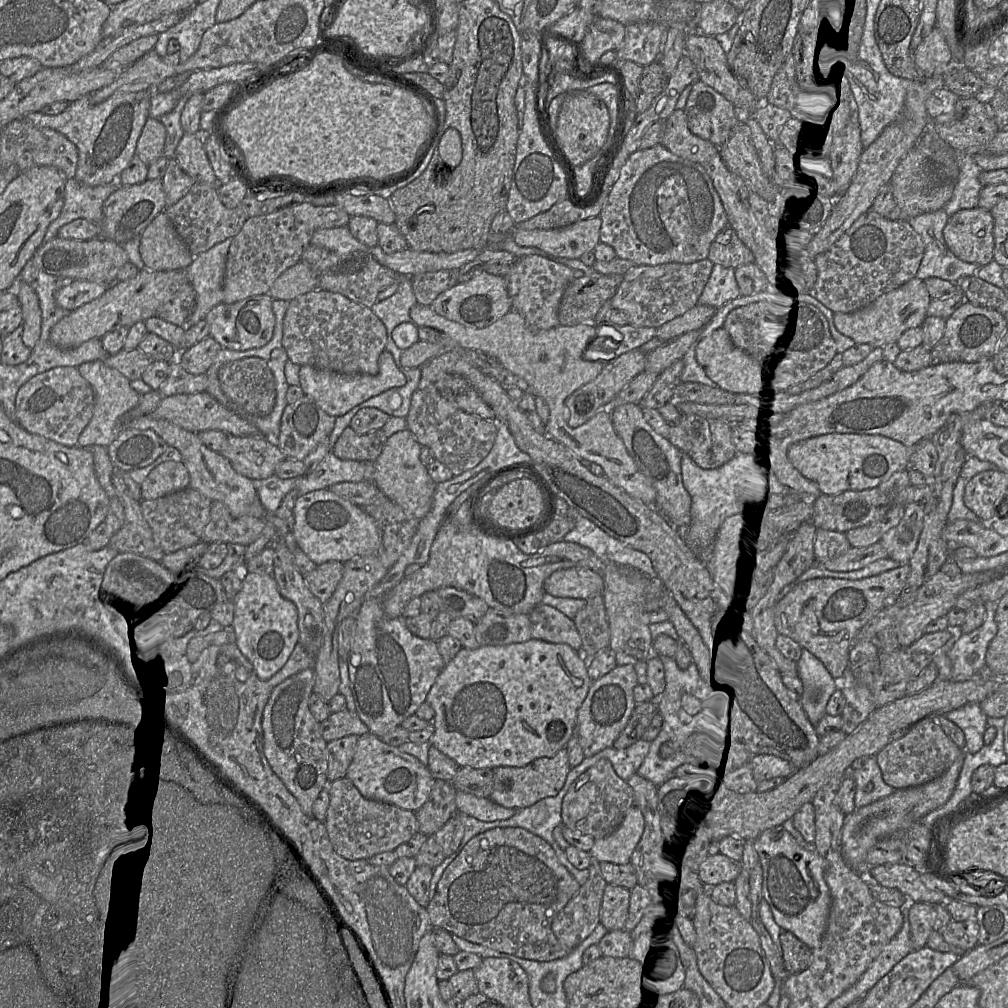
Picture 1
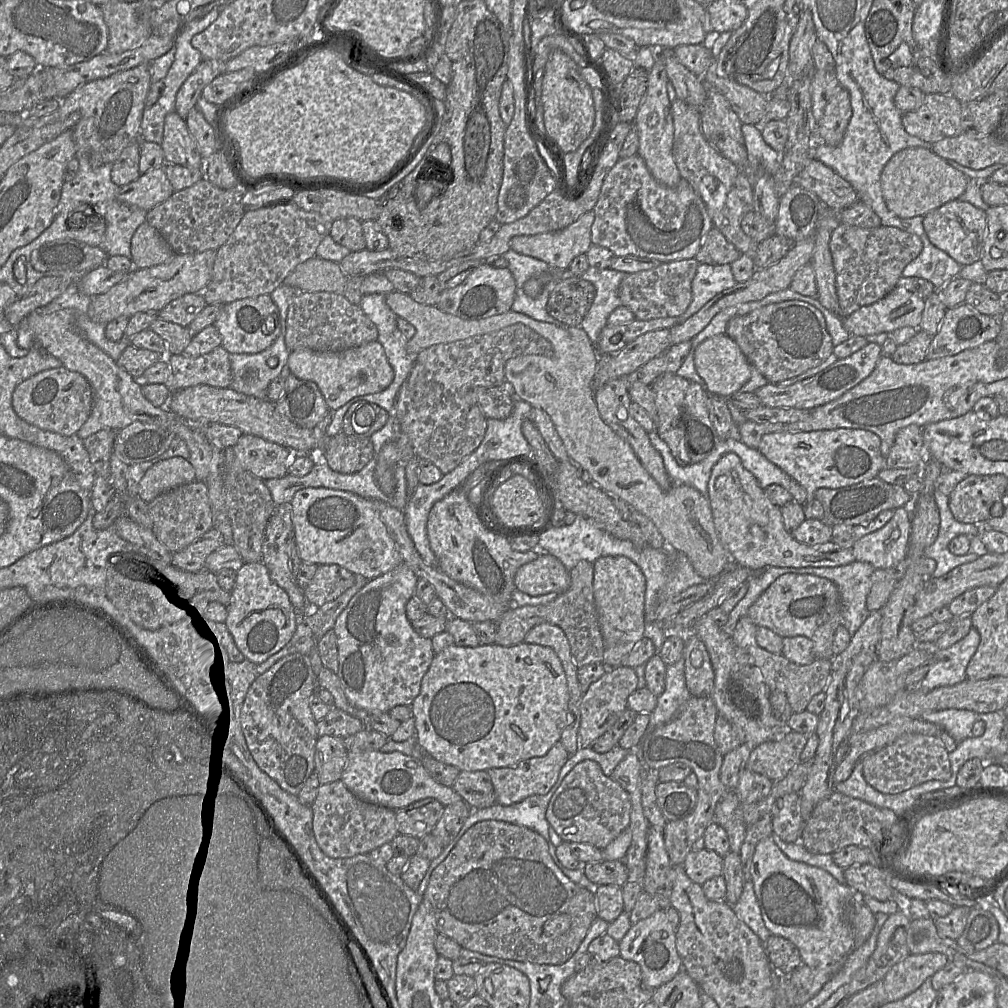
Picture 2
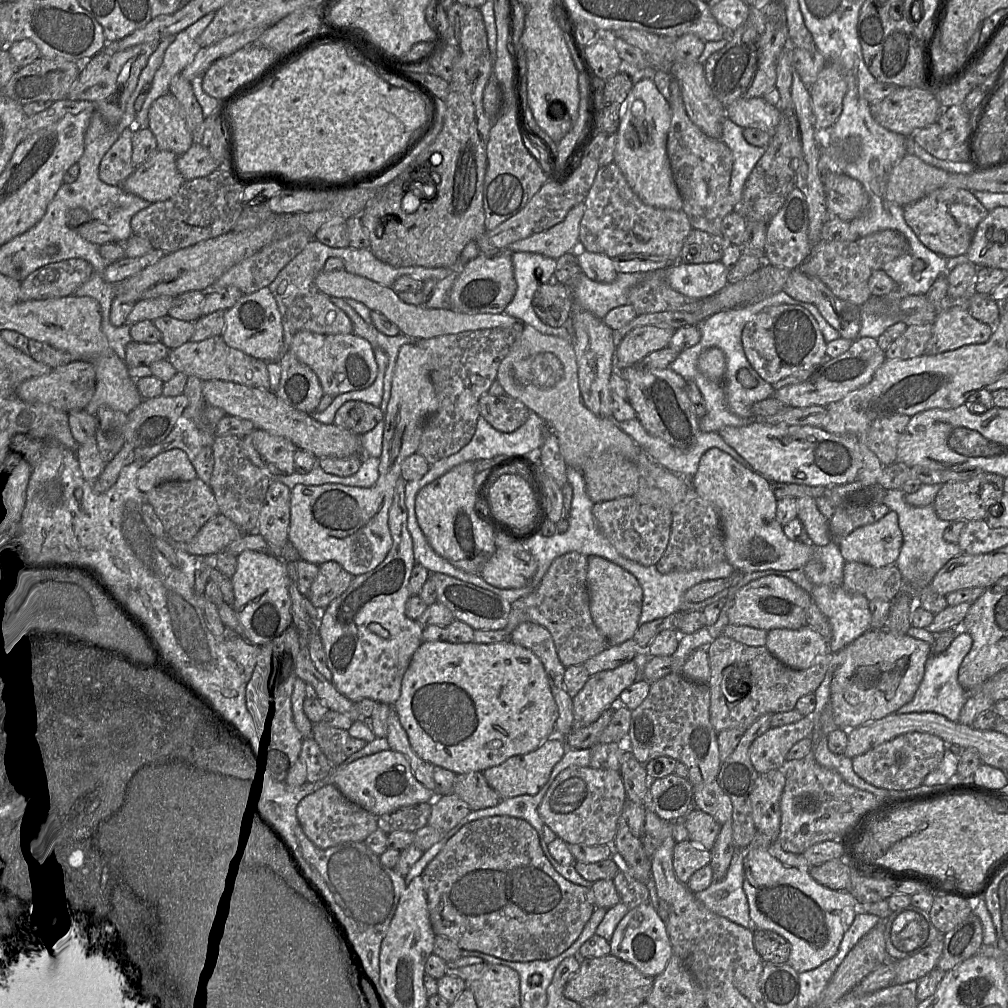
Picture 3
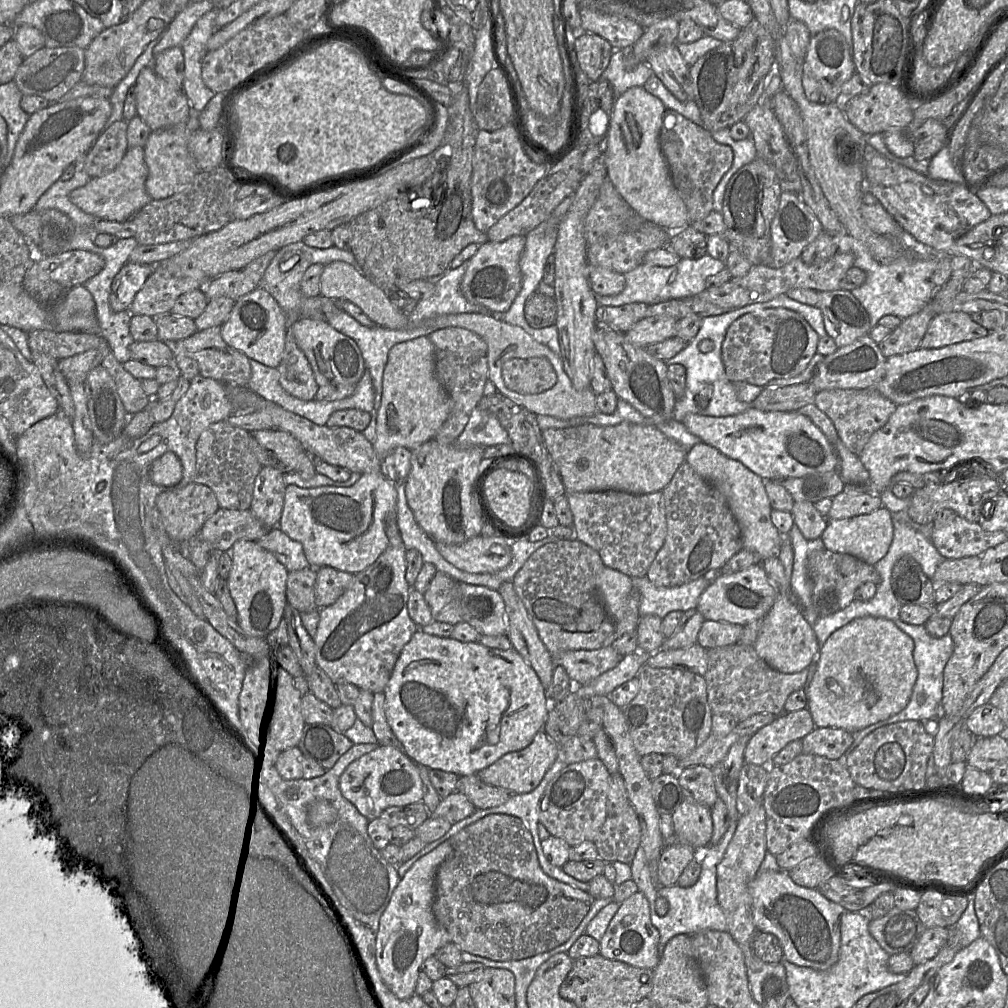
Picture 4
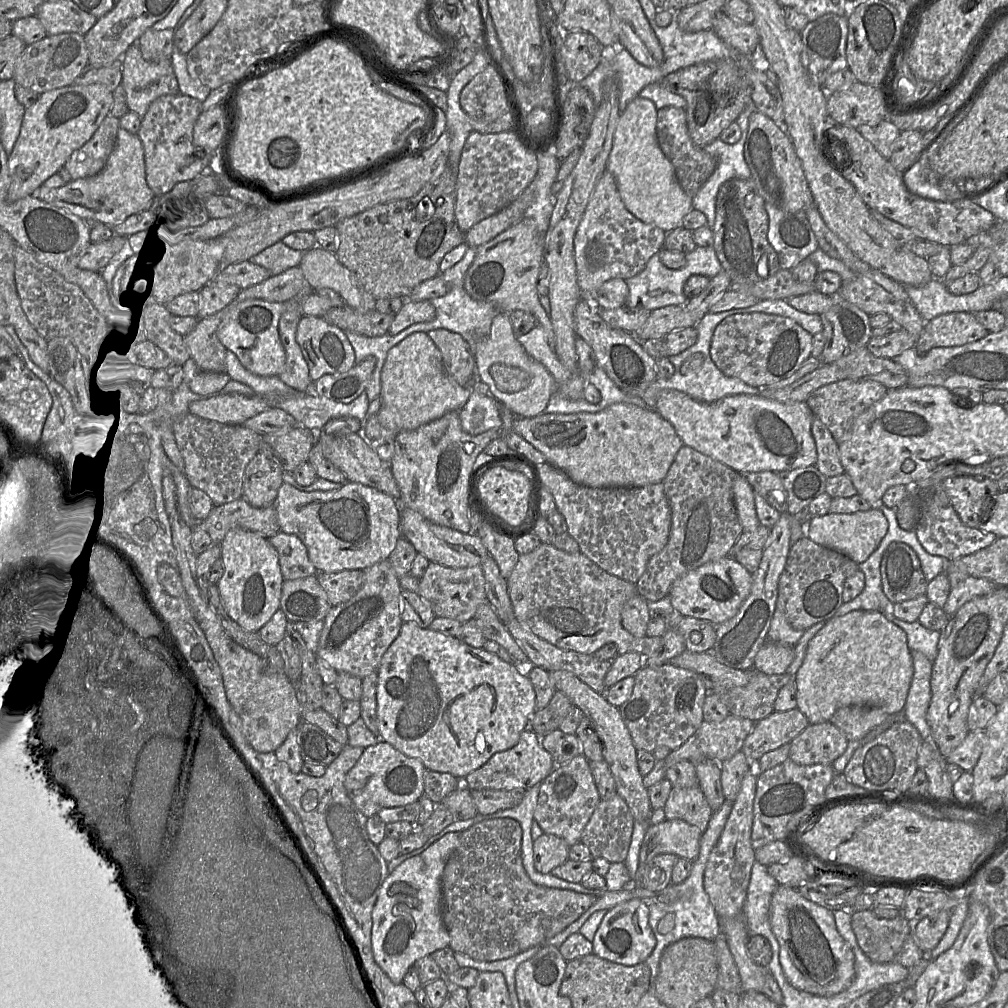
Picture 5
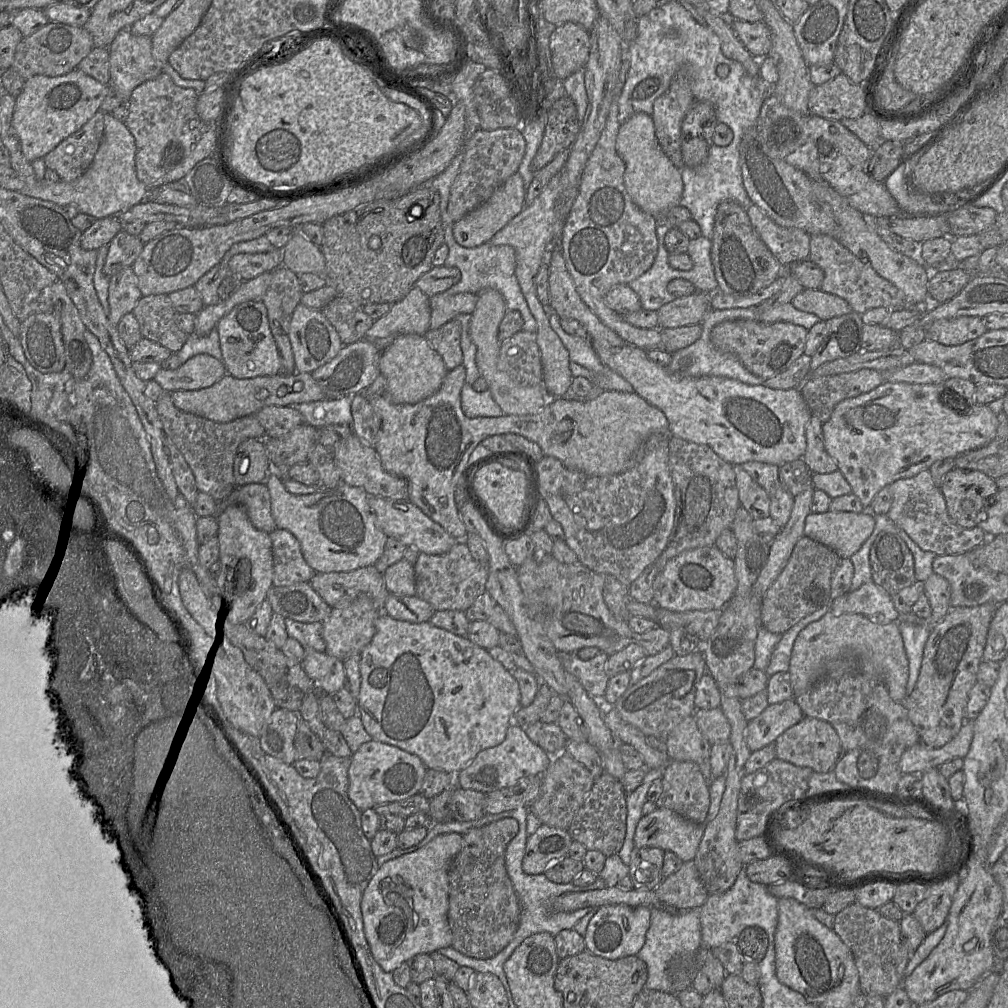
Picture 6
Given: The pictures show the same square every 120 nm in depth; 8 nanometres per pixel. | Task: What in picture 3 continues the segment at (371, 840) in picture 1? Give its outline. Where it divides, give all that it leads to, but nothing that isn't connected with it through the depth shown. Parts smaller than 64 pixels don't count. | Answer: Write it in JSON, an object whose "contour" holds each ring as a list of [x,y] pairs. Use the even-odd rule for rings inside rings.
{"contour":[[[334,784],[326,785],[304,797],[297,806],[297,818],[306,836],[321,849],[345,842],[364,842],[379,828],[378,816],[346,798]]]}

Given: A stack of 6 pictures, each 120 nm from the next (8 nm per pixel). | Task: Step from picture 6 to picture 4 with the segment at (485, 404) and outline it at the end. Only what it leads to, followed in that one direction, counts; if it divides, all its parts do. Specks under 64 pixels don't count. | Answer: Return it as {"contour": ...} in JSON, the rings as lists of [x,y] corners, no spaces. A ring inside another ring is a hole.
{"contour":[[[477,406],[463,432],[453,443],[459,449],[473,446],[487,448],[498,444],[511,444],[508,432],[491,413]]]}

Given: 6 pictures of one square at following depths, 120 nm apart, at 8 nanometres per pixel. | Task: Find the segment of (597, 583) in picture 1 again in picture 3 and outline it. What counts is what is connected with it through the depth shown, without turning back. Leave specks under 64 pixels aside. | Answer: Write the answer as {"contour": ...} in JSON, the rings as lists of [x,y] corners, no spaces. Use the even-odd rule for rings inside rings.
{"contour":[[[520,542],[498,548],[478,573],[487,583],[497,588],[521,588],[537,570],[537,561]]]}

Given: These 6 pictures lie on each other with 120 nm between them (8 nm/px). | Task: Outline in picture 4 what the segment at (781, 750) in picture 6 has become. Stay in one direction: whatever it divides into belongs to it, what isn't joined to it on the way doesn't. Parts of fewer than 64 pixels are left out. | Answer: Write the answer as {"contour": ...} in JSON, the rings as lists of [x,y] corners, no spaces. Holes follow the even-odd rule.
{"contour":[[[816,727],[801,739],[802,754],[839,759],[854,741],[853,733],[841,728]]]}

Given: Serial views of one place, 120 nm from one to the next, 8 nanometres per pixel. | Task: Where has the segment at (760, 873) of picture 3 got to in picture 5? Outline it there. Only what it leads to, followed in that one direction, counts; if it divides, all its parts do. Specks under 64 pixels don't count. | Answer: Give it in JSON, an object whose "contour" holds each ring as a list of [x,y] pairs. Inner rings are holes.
{"contour":[[[779,885],[770,904],[770,925],[779,944],[783,973],[796,989],[817,996],[832,996],[855,979],[855,956],[839,935],[833,911],[805,899],[796,889]]]}

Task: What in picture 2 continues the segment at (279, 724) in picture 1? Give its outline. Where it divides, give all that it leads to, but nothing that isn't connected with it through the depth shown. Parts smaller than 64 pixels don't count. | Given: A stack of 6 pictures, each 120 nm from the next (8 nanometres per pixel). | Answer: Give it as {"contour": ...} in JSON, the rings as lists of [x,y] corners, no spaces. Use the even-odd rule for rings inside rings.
{"contour":[[[292,653],[260,674],[244,697],[240,722],[249,751],[258,767],[293,795],[298,795],[315,768],[318,734],[309,700],[316,688],[310,656]]]}

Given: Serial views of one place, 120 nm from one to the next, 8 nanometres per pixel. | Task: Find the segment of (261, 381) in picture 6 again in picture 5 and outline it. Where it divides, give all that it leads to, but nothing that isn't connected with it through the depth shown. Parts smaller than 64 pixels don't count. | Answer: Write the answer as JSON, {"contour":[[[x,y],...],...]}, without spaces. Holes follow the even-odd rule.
{"contour":[[[217,394],[190,403],[189,413],[222,424],[243,425],[246,420],[267,410],[268,408],[269,401],[259,395],[246,397],[238,394]]]}

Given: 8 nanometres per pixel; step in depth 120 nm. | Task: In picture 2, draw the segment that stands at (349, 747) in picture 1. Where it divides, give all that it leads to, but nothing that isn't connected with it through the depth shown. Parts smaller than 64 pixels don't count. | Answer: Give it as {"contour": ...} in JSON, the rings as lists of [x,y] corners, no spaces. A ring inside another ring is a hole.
{"contour":[[[319,736],[314,754],[314,771],[320,784],[328,784],[341,779],[346,765],[348,751],[343,737]]]}

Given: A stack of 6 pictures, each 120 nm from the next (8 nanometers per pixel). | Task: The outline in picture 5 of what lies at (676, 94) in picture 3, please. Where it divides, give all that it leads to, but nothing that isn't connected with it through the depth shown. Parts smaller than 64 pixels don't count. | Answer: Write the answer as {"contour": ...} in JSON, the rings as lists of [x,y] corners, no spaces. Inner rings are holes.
{"contour":[[[664,107],[658,110],[656,129],[658,144],[671,161],[680,186],[693,197],[715,171],[717,159],[692,141],[688,132],[685,108]]]}

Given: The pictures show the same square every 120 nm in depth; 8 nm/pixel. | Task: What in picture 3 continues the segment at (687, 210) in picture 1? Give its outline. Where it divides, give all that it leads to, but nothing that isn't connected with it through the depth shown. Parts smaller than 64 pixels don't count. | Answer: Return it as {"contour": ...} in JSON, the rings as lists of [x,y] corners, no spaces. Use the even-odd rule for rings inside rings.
{"contour":[[[615,163],[600,167],[584,205],[579,229],[580,247],[610,258],[647,254],[678,261],[684,240],[693,229],[682,209],[660,209],[643,203]]]}

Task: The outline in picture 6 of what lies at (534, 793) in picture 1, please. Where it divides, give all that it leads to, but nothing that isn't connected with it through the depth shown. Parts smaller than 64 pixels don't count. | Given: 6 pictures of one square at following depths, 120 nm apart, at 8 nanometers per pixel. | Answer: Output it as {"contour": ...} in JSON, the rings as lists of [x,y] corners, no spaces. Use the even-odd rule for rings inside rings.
{"contour":[[[512,723],[505,739],[499,745],[479,752],[476,757],[455,775],[458,787],[487,794],[515,785],[520,779],[529,776],[543,776],[548,770],[553,756],[535,744],[525,733],[524,728]]]}

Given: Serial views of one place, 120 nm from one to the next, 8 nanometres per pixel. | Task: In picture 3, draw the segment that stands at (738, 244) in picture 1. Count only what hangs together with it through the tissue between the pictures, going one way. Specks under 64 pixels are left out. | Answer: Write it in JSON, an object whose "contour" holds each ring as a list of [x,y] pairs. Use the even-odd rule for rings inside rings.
{"contour":[[[692,229],[684,240],[678,261],[687,264],[720,261],[724,246],[729,243],[724,237],[712,236],[706,231]]]}

